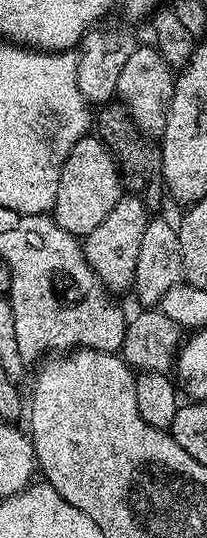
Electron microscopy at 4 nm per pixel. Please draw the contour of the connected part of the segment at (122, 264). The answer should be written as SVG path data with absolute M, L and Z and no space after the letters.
M122 195L118 203L114 203L114 211L110 211L110 215L106 215L106 219L102 219L102 223L98 223L98 227L83 238L86 263L90 263L100 282L113 295L121 295L133 288L138 267L138 247L142 247L142 234L146 232L150 220L148 213L149 206L141 197Z

